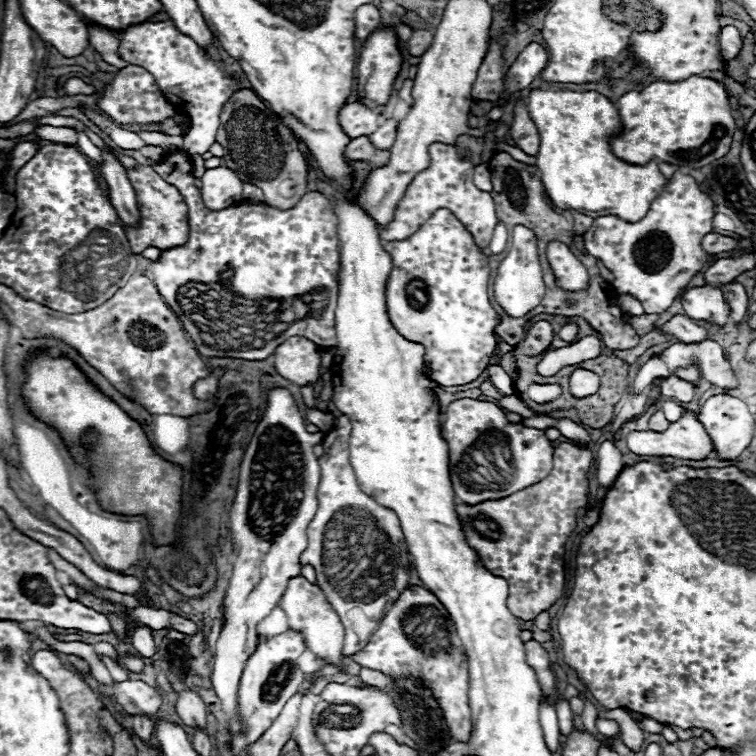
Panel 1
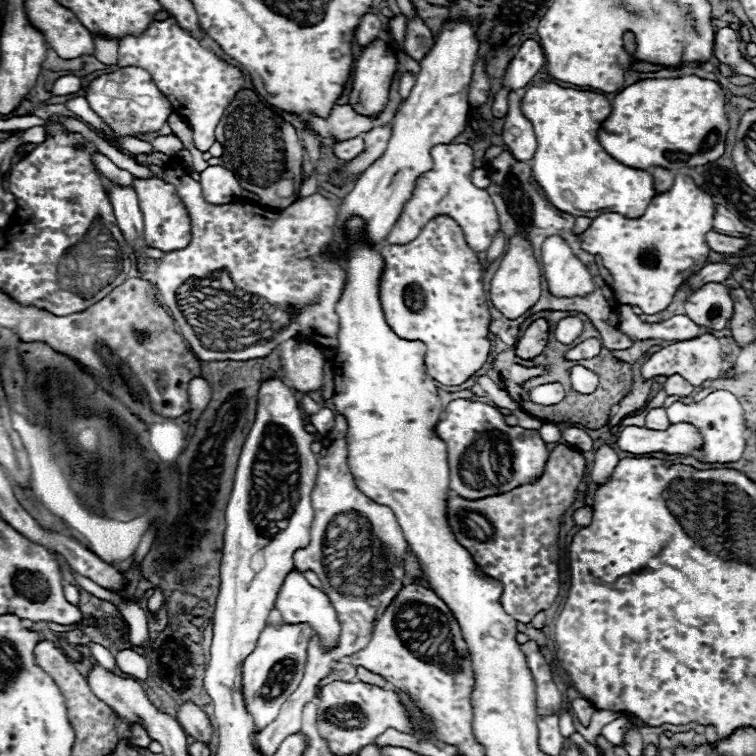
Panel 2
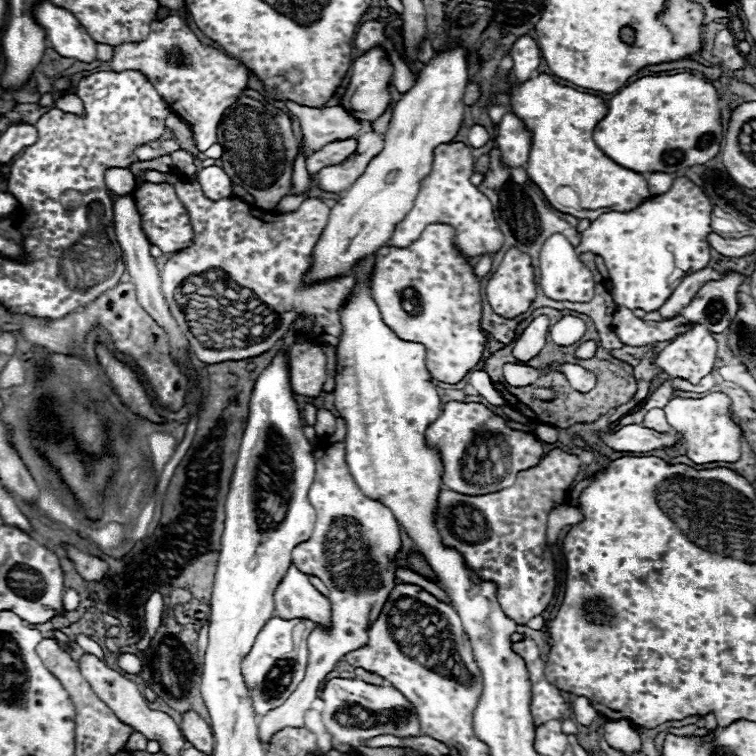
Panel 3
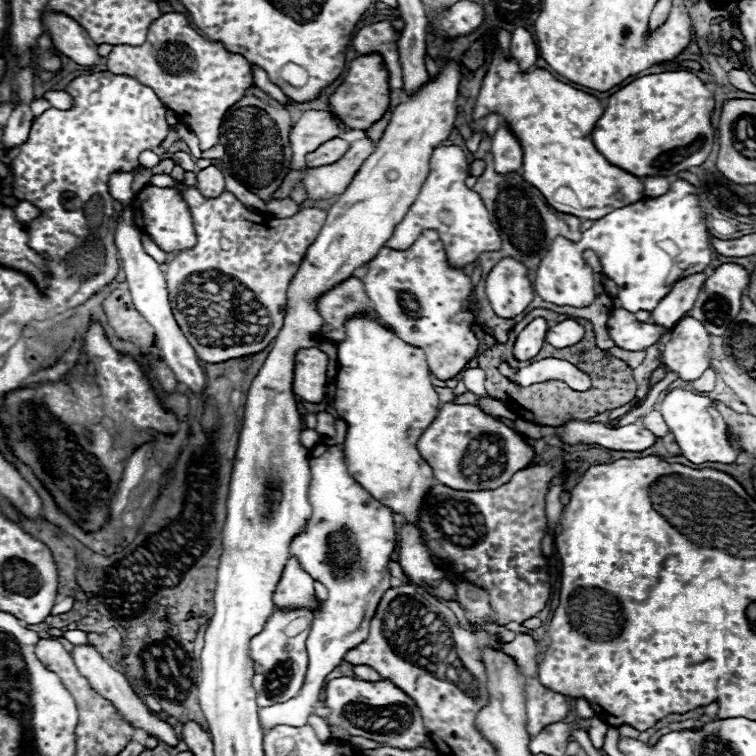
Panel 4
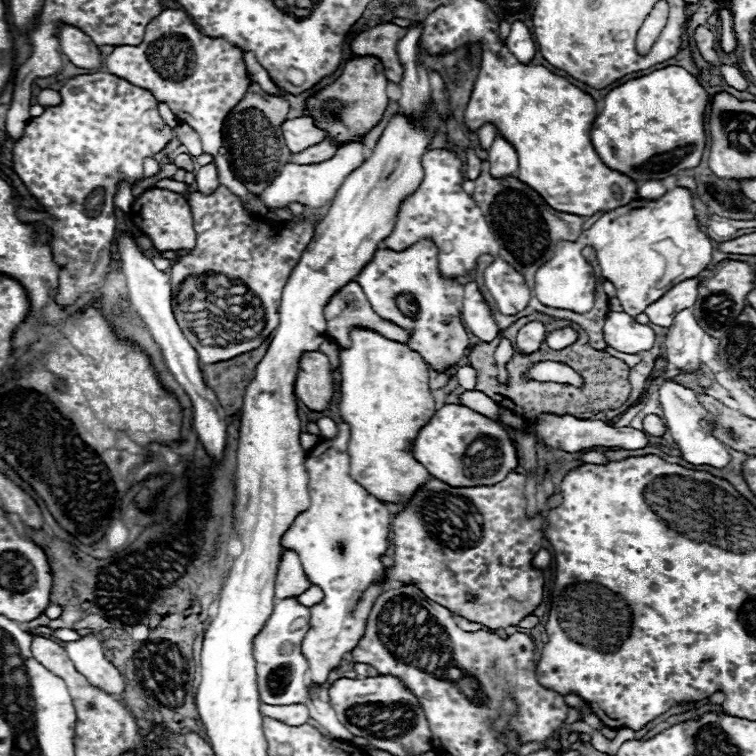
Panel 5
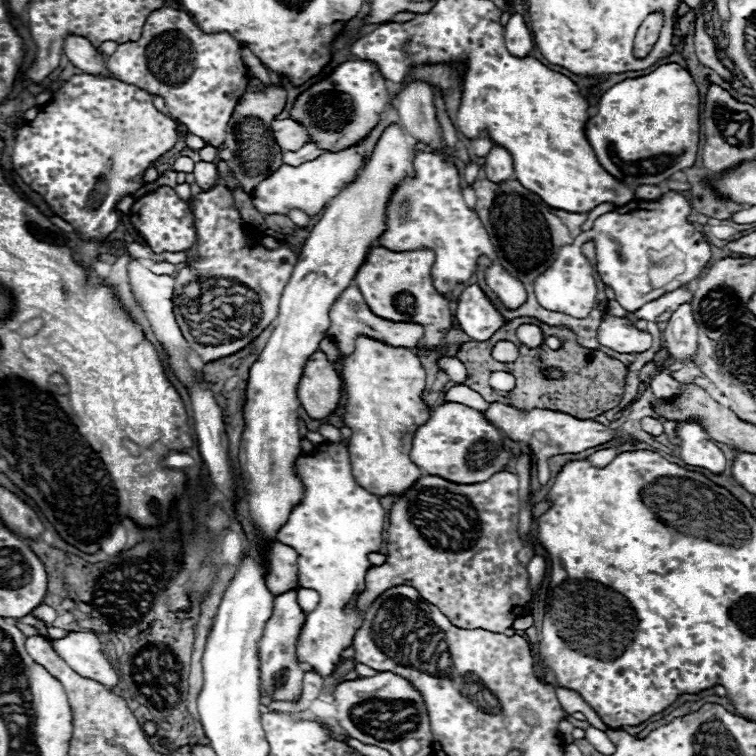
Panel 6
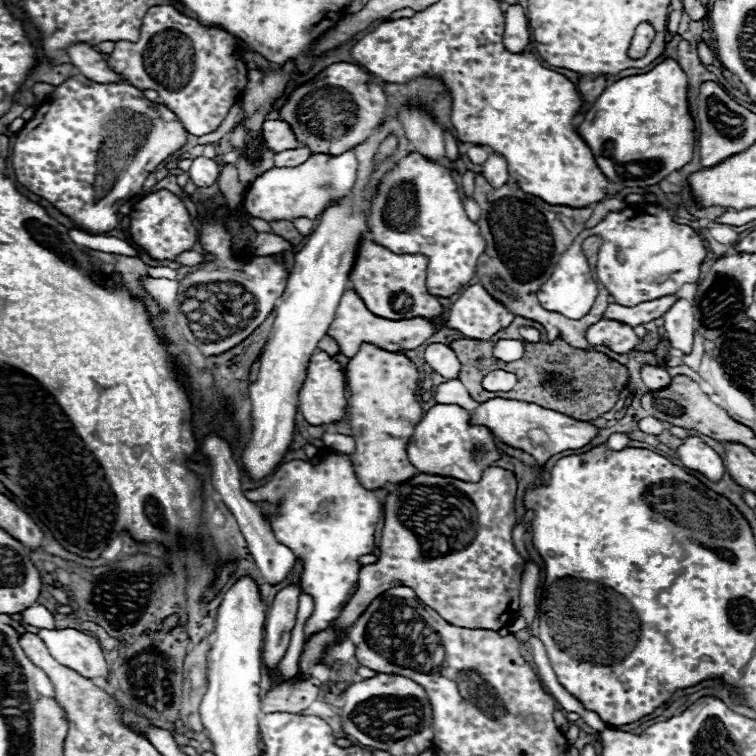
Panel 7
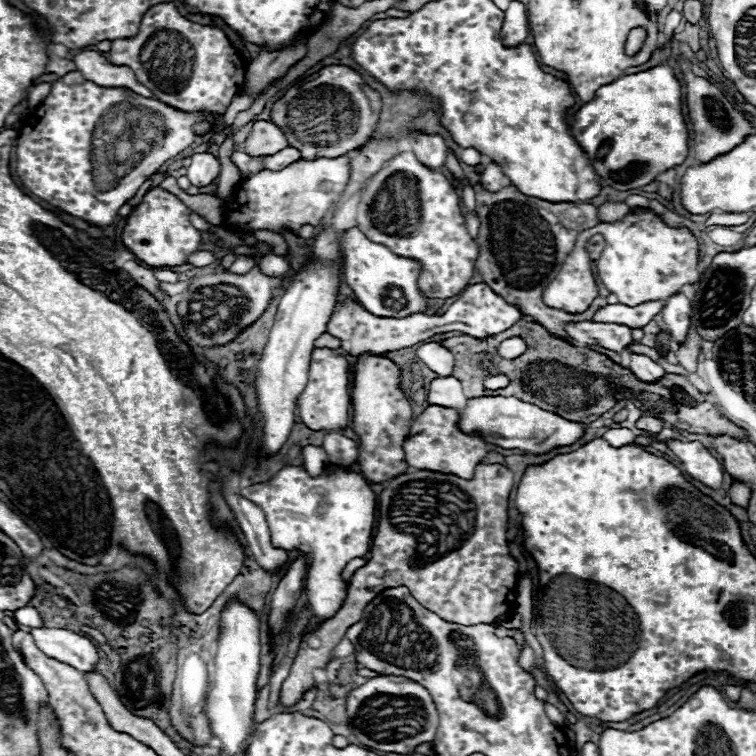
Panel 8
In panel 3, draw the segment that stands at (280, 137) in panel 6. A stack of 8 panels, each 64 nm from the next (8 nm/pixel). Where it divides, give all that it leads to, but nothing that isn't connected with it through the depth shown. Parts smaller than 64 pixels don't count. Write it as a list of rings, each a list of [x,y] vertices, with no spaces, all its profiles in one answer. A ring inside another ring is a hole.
[[[290,101],[284,104],[300,120],[306,150],[318,150],[320,146],[330,144],[332,140],[352,138],[366,126],[342,106],[318,110],[318,108],[308,108]],[[298,154],[298,158],[296,158],[296,162],[294,162],[294,194],[298,194],[298,192],[302,192],[302,190],[306,190],[308,188],[308,170],[306,170],[306,166],[304,166],[304,158],[306,156],[302,156],[302,154]]]

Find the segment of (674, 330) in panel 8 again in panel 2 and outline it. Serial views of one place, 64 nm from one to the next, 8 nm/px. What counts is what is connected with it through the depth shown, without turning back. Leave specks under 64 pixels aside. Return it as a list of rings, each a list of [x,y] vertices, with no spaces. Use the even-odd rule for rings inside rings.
[[[702,334],[698,338],[692,340],[682,340],[682,342],[674,342],[666,348],[662,348],[660,352],[652,354],[648,358],[648,362],[642,366],[640,370],[644,380],[652,380],[654,376],[672,376],[672,374],[680,374],[684,376],[692,386],[702,384],[704,380],[716,380],[724,376],[724,368],[722,368],[722,350],[720,350],[720,342],[712,336],[712,334]]]

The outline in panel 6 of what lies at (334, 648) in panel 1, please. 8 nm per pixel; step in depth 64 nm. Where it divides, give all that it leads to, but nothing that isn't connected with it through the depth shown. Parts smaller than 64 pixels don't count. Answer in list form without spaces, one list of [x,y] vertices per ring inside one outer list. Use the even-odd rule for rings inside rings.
[[[274,542],[266,554],[266,562],[270,568],[266,584],[276,596],[280,596],[288,590],[300,588],[300,584],[298,584],[298,562],[296,562],[296,550],[294,548],[284,546],[280,542]]]

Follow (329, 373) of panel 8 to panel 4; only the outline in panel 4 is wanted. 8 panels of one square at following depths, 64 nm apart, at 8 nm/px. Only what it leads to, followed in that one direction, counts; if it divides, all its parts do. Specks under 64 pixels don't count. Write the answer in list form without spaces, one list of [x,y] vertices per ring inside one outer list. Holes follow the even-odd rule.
[[[300,348],[294,356],[292,390],[306,402],[322,402],[326,396],[328,356],[320,348]]]

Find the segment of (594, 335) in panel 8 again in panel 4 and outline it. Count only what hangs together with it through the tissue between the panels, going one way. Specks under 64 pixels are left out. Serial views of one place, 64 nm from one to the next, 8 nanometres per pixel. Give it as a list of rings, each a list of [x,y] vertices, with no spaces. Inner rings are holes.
[[[614,308],[608,320],[608,334],[616,342],[618,348],[624,350],[646,350],[648,346],[656,344],[664,334],[670,330],[660,324],[638,322],[632,312],[624,308]]]

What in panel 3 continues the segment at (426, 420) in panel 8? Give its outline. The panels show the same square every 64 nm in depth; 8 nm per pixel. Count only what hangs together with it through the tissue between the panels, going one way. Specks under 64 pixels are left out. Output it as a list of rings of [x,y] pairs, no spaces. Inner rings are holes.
[[[446,402],[440,418],[426,430],[426,442],[440,448],[446,488],[470,496],[490,494],[512,486],[518,472],[538,466],[544,458],[544,448],[536,434],[508,428],[502,416],[476,402]]]

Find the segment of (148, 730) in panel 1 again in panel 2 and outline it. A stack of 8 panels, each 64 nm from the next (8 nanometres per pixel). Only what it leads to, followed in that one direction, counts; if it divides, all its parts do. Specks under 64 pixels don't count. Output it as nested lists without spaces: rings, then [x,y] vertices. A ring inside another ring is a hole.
[[[132,724],[132,734],[130,734],[128,742],[130,742],[132,746],[148,748],[148,744],[150,744],[152,740],[150,740],[150,736],[148,736],[148,732],[146,732],[146,728],[144,728],[142,724]]]

